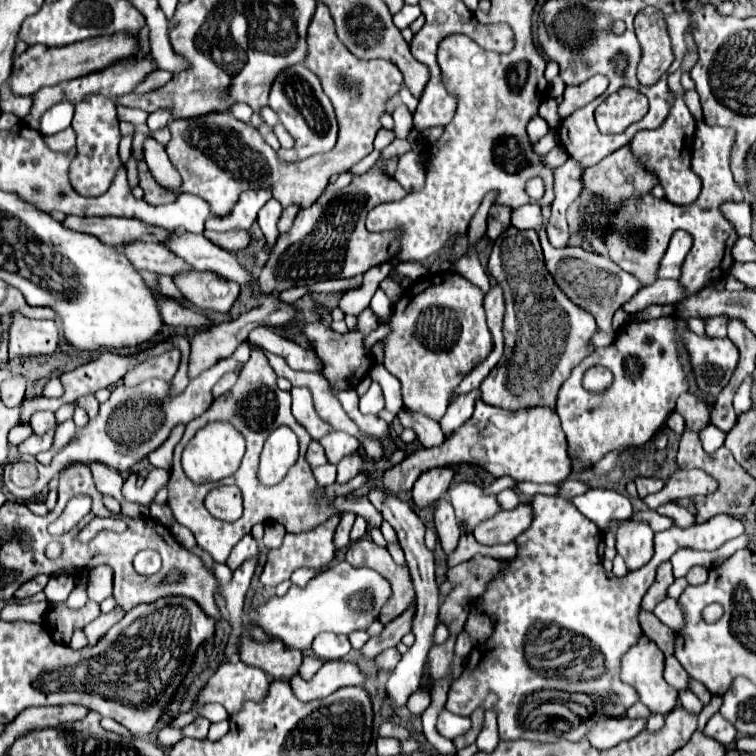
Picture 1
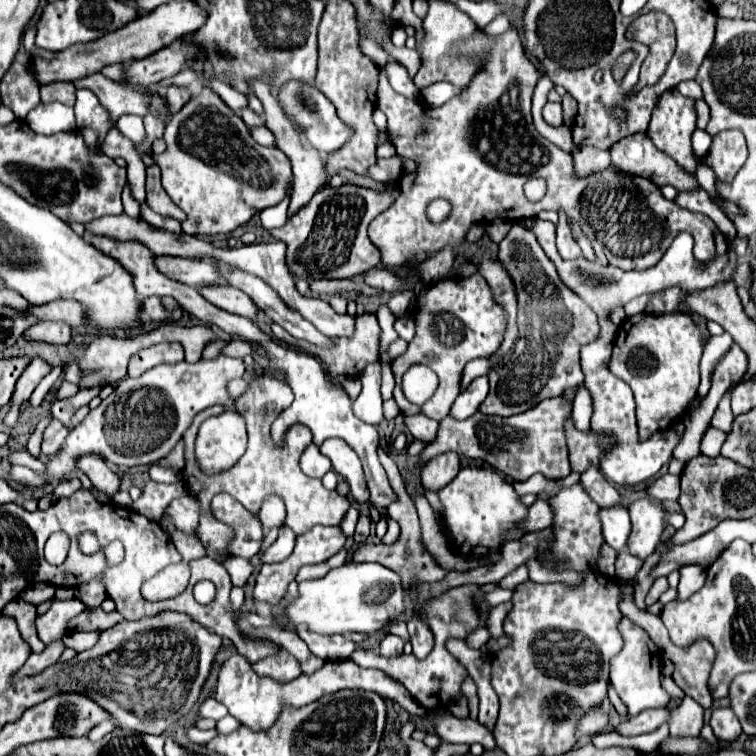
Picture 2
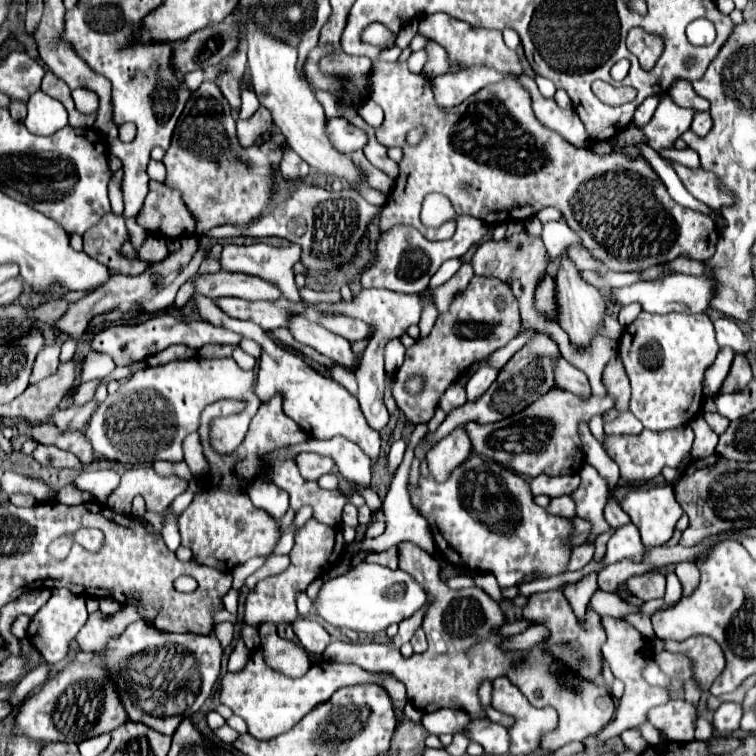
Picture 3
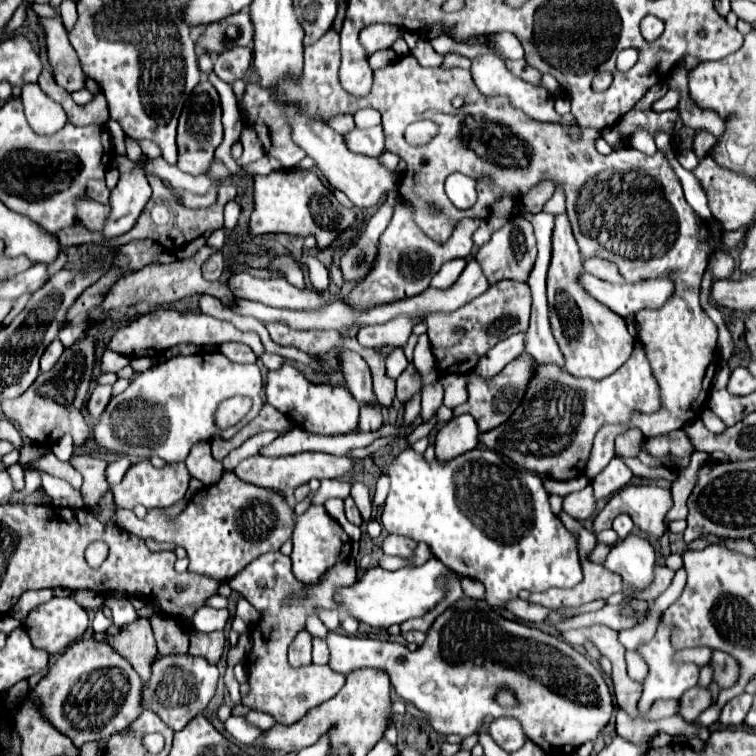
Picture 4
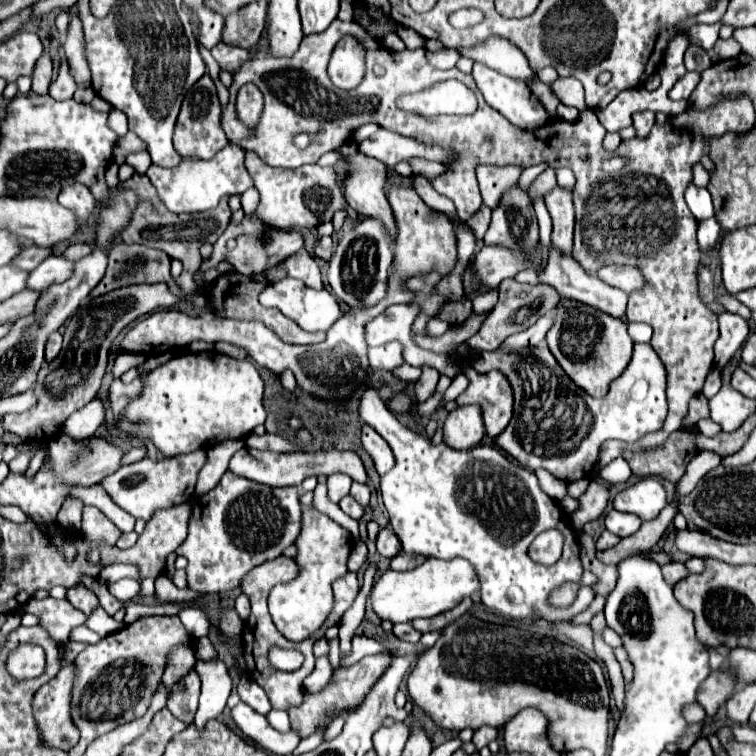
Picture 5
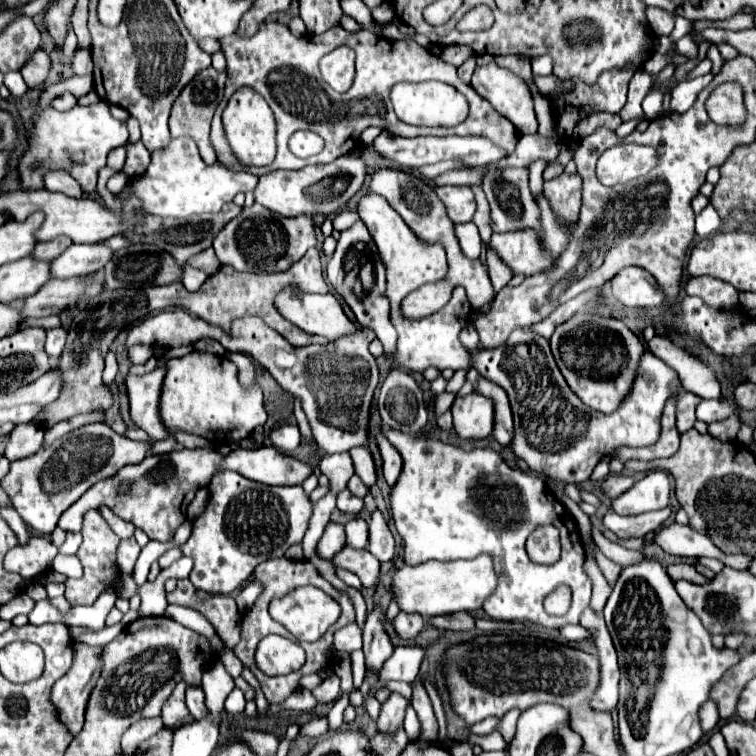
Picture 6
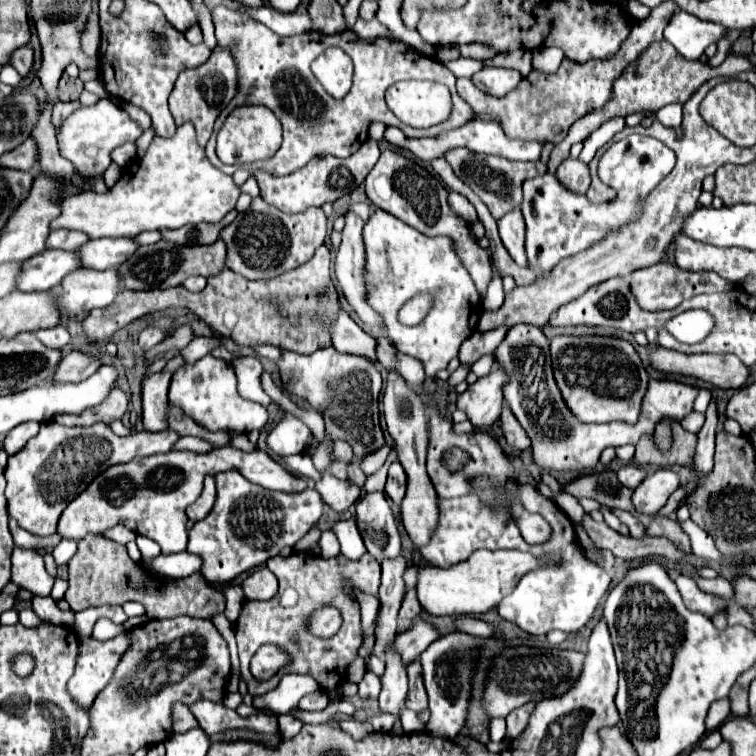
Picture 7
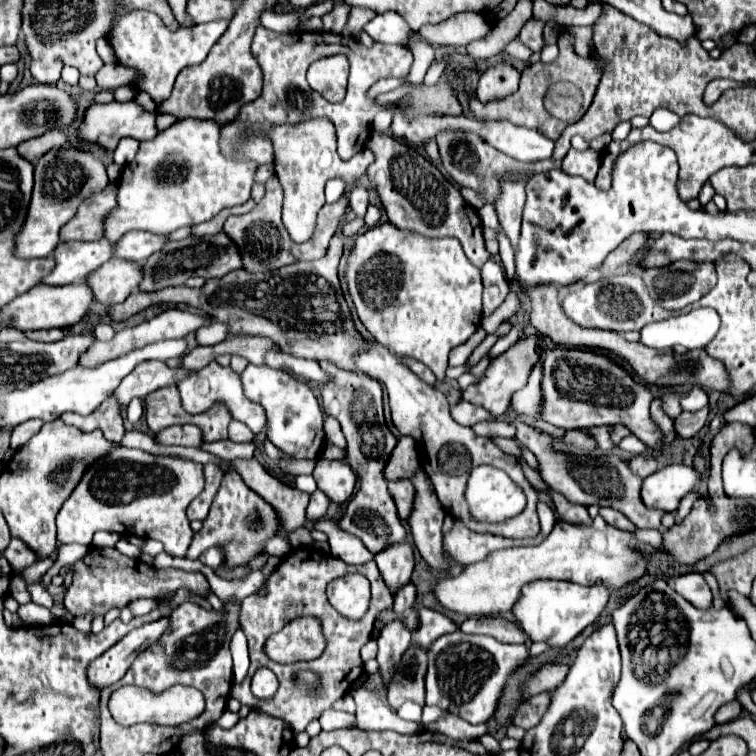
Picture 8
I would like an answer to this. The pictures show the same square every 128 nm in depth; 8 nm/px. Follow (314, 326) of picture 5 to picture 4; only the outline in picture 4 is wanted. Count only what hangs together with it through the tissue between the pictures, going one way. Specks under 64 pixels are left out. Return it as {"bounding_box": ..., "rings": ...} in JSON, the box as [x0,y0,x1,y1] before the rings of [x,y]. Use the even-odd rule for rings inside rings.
{"bounding_box":[228,274,326,310],"rings":[[[236,274],[228,280],[228,288],[236,298],[262,302],[266,306],[276,308],[292,308],[292,310],[316,310],[326,300],[320,298],[318,292],[306,288],[298,290],[290,282],[282,278],[254,278],[252,274]]]}

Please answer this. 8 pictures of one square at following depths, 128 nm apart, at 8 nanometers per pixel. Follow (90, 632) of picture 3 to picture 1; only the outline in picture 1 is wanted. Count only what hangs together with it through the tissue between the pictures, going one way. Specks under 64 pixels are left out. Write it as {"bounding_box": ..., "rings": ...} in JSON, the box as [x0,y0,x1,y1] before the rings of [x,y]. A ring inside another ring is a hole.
{"bounding_box":[44,602,100,644],"rings":[[[48,602],[48,612],[44,616],[44,626],[50,632],[52,640],[56,644],[70,644],[70,636],[74,628],[82,628],[96,620],[100,616],[100,606],[98,604],[86,604],[84,608],[70,610],[66,602]]]}

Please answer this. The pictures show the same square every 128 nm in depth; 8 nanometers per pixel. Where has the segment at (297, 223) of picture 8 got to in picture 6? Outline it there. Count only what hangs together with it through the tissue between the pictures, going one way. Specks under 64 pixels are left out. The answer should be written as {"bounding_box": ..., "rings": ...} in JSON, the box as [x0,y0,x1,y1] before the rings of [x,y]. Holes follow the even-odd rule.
{"bounding_box":[254,153,366,218],"rings":[[[359,153],[342,156],[332,164],[322,164],[318,168],[302,168],[298,172],[288,174],[268,172],[260,176],[260,182],[254,190],[254,200],[264,208],[288,218],[300,214],[312,214],[312,216],[322,214],[322,218],[330,218],[332,214],[340,212],[342,206],[346,206],[346,202],[360,190],[364,174],[366,168]],[[312,188],[324,188],[324,190],[312,190]]]}

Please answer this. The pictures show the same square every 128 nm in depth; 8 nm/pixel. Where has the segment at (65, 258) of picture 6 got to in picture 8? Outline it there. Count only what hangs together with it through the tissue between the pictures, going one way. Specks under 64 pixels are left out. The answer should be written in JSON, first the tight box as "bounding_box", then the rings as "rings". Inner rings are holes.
{"bounding_box":[112,230,166,262],"rings":[[[132,230],[132,232],[126,232],[116,242],[116,252],[112,252],[112,258],[140,262],[140,260],[146,260],[152,252],[158,252],[164,244],[166,244],[164,236]]]}

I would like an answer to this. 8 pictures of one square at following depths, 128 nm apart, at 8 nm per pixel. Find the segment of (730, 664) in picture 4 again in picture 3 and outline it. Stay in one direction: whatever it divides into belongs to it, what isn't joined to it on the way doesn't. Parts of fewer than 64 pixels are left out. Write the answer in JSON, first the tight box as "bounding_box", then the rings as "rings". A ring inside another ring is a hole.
{"bounding_box":[664,636,724,694],"rings":[[[692,636],[684,642],[664,640],[664,650],[672,654],[682,654],[692,662],[694,680],[698,682],[702,694],[710,690],[712,682],[724,670],[722,650],[710,636]]]}

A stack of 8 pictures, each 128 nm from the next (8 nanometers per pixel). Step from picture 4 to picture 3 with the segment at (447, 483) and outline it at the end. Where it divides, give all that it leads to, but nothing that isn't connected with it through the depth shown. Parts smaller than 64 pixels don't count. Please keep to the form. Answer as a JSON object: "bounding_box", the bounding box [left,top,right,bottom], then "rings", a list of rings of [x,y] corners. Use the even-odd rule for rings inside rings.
{"bounding_box":[408,454,572,588],"rings":[[[472,454],[446,482],[420,478],[420,486],[408,488],[414,508],[428,520],[438,550],[452,566],[492,572],[502,588],[520,586],[526,574],[538,572],[548,578],[566,570],[570,546],[564,540],[570,536],[572,524],[536,506],[528,480],[510,468]]]}

